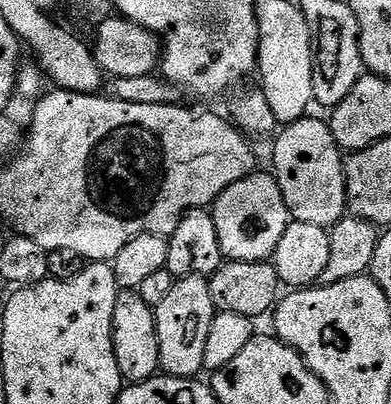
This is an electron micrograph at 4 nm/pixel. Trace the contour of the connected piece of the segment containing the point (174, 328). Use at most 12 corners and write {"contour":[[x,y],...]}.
{"contour":[[205,277],[154,306],[159,368],[196,376],[216,307]]}

